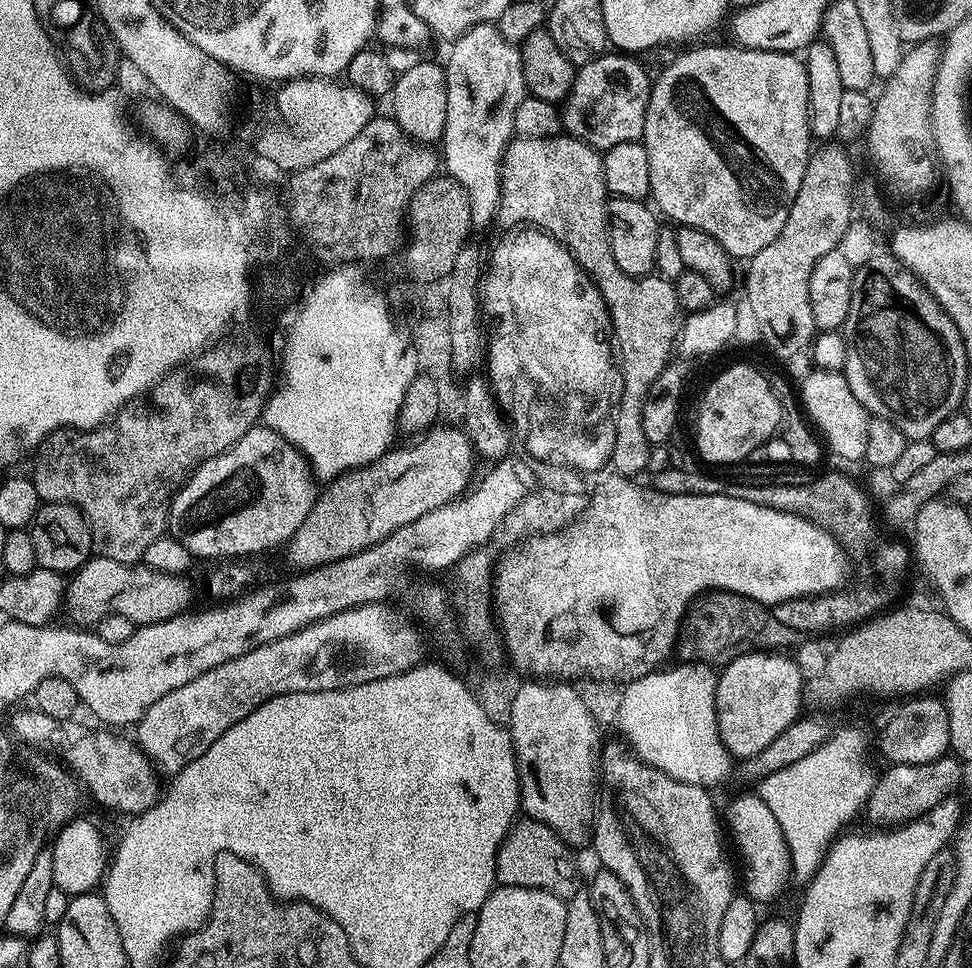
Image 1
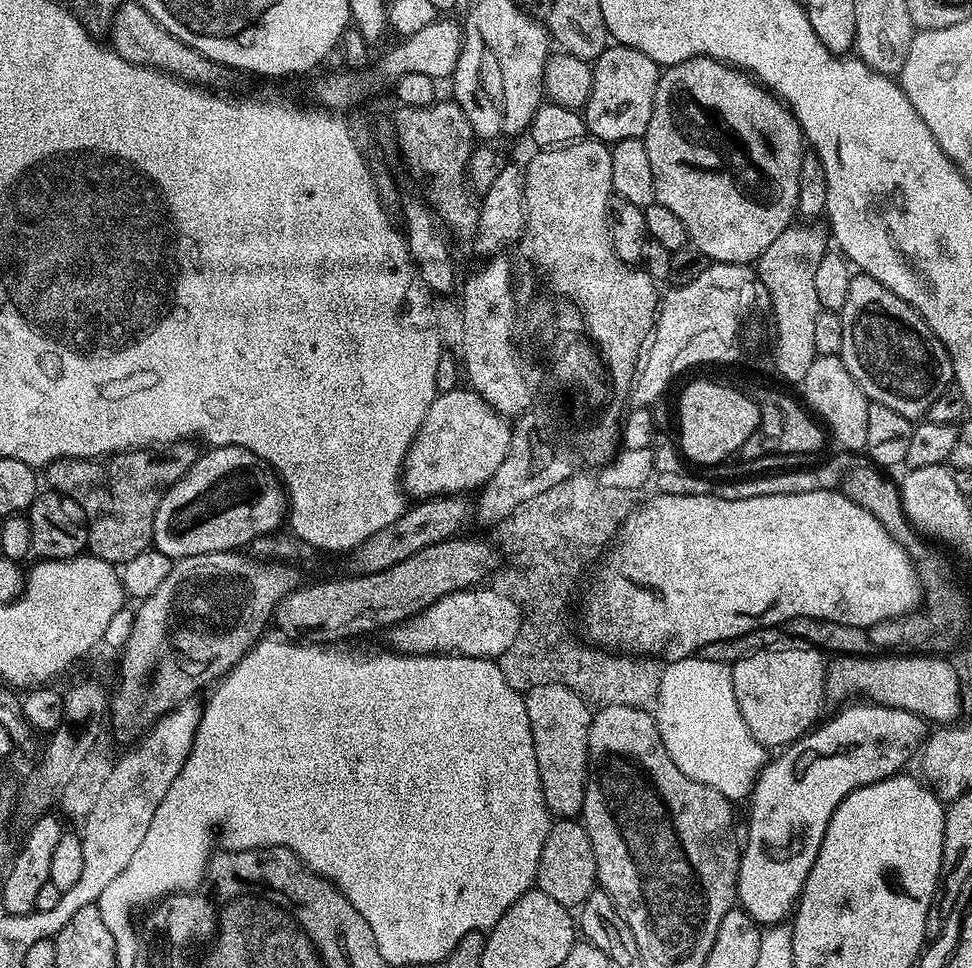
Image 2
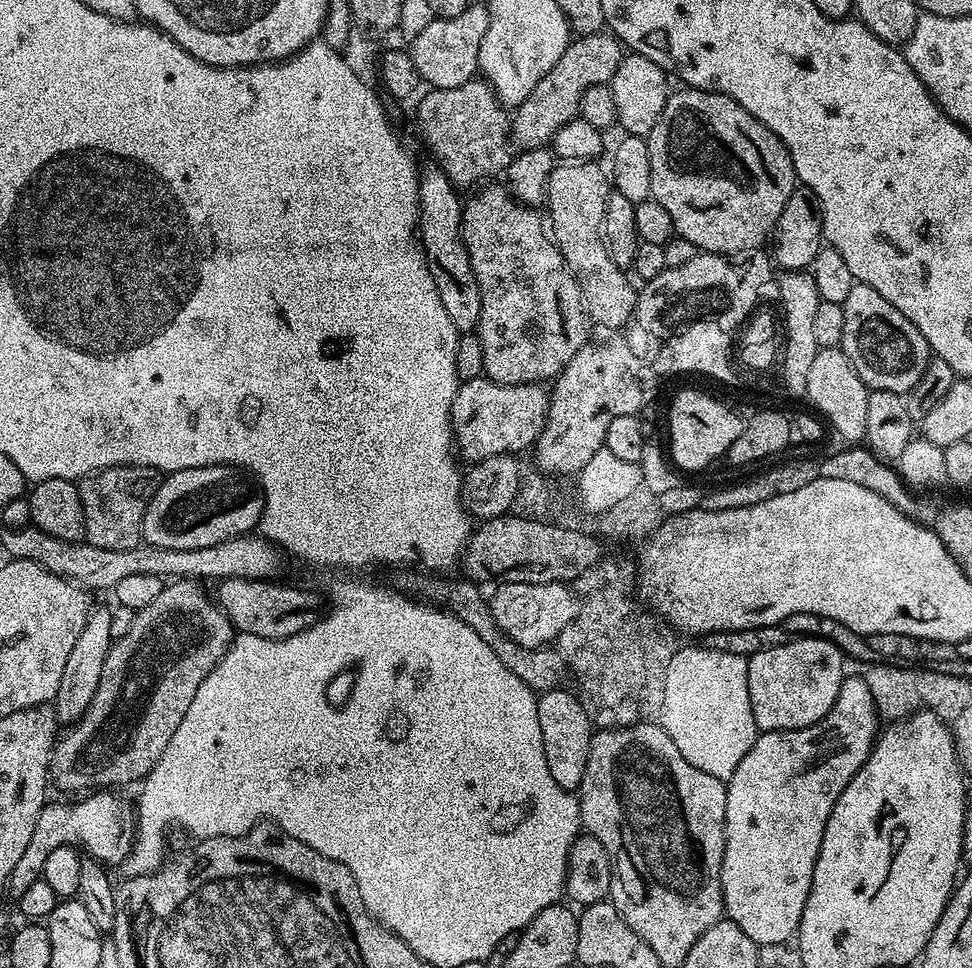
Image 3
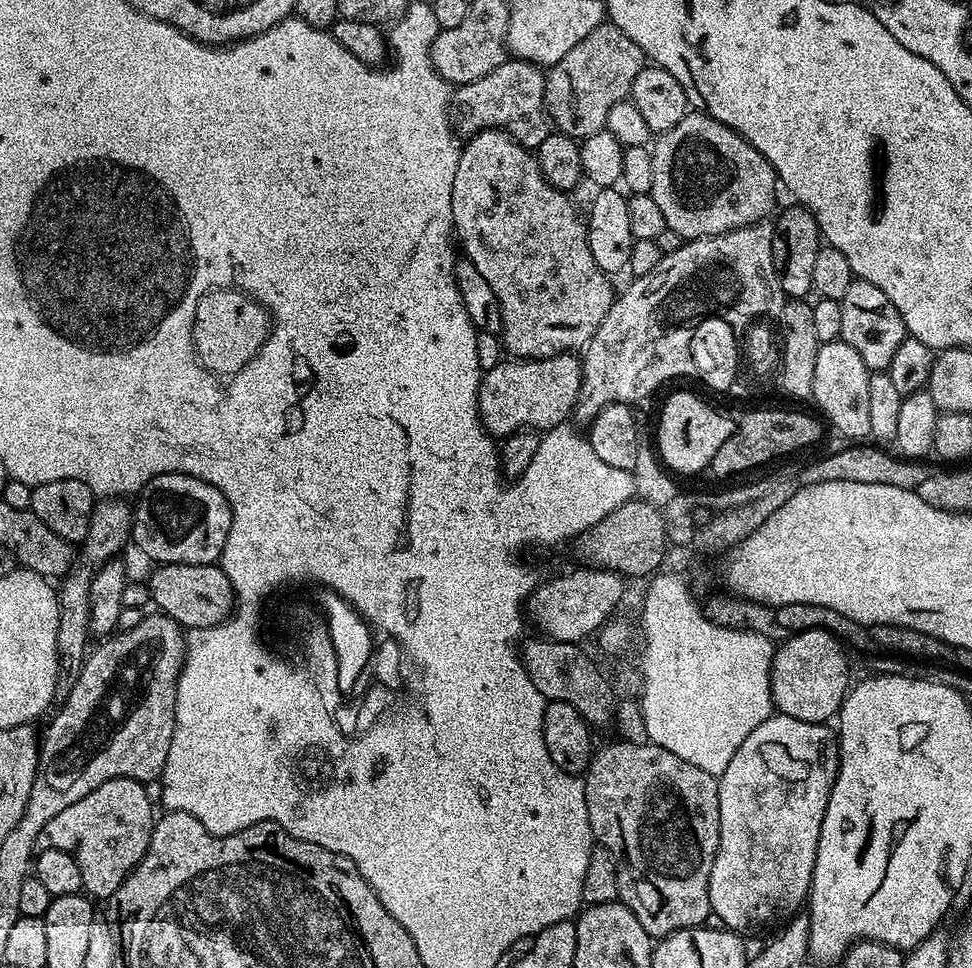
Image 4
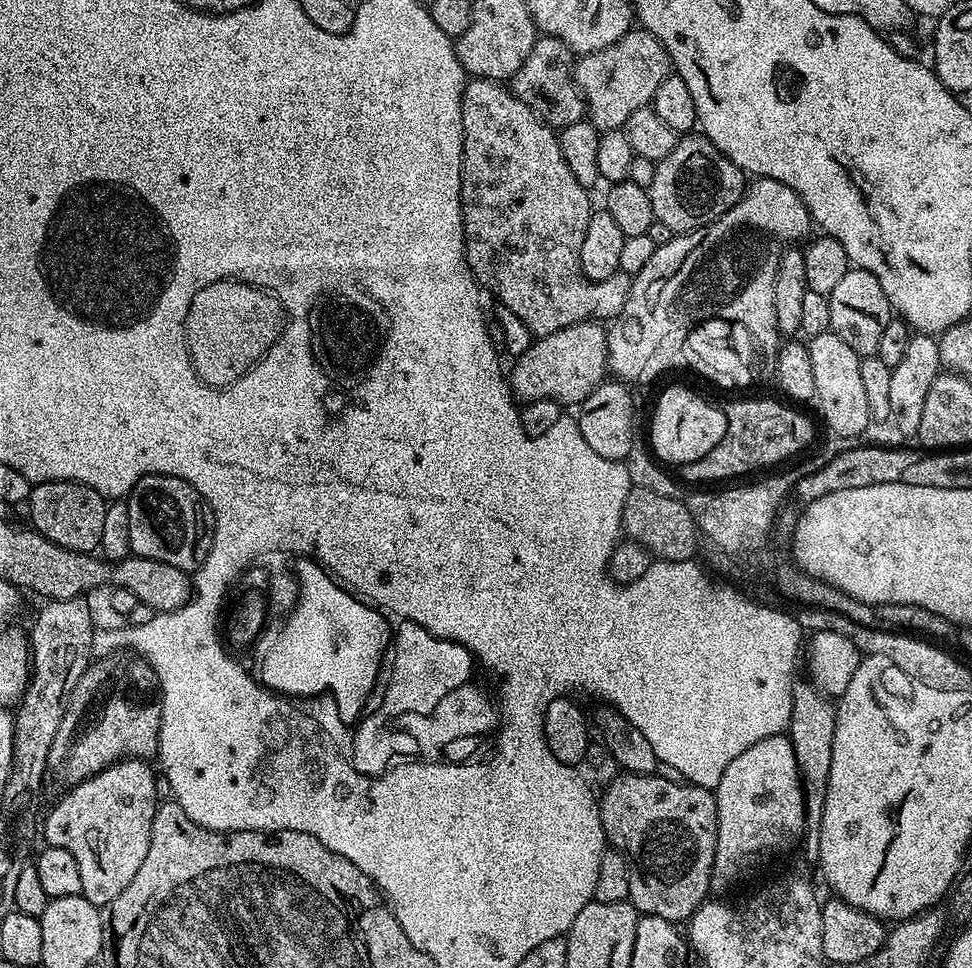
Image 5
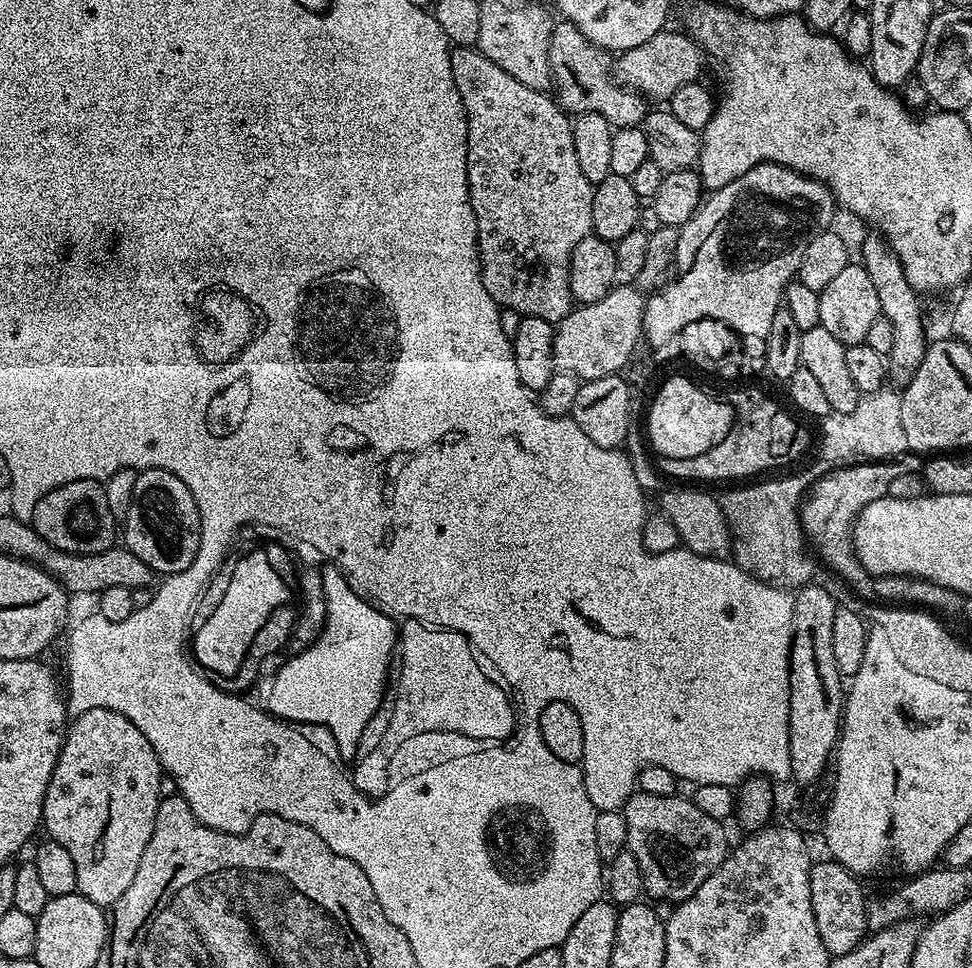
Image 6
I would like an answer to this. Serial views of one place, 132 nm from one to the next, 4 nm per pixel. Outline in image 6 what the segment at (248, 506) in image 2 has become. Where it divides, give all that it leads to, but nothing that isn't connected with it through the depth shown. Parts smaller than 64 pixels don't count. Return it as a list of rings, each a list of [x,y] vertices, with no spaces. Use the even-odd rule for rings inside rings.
[[[143,469],[134,482],[130,510],[122,518],[123,547],[138,554],[153,573],[173,576],[194,562],[199,541],[200,515],[186,482],[166,470]]]

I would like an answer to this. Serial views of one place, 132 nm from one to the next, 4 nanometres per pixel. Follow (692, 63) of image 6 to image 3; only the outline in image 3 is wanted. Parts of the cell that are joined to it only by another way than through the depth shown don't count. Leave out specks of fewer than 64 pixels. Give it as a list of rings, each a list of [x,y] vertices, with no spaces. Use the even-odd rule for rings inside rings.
[[[601,30],[589,36],[576,36],[566,46],[562,58],[558,58],[558,62],[554,62],[554,66],[550,66],[546,78],[542,78],[542,82],[538,82],[538,86],[534,86],[534,90],[530,90],[528,97],[514,109],[514,115],[510,120],[511,143],[520,150],[551,145],[554,134],[558,130],[562,130],[562,126],[566,126],[566,122],[579,117],[582,94],[586,94],[586,90],[590,90],[590,86],[608,84],[614,70],[618,70],[618,66],[624,60],[625,55],[624,45],[612,35],[611,31]]]

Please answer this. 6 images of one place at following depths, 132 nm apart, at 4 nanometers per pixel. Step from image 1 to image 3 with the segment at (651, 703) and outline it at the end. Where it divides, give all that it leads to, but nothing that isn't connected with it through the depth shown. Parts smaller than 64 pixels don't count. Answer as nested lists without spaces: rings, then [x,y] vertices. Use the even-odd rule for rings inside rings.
[[[677,647],[673,651],[672,659],[666,664],[665,702],[667,708],[664,710],[664,720],[667,720],[667,723],[663,728],[666,730],[666,734],[670,734],[670,738],[678,746],[678,750],[682,750],[682,758],[686,758],[686,762],[690,762],[690,766],[698,766],[698,770],[706,770],[706,774],[714,774],[714,778],[726,782],[734,774],[734,770],[738,770],[738,762],[742,762],[742,758],[746,758],[746,750],[750,750],[750,746],[754,746],[758,735],[754,714],[750,710],[748,656],[744,654],[739,656],[736,652],[723,652],[720,648],[679,648]]]

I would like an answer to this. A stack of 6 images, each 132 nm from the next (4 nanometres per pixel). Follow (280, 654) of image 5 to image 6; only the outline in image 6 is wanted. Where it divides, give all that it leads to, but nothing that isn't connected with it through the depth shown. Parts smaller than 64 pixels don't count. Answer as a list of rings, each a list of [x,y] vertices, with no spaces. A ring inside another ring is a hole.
[[[332,569],[325,573],[324,584],[327,585],[329,599],[327,632],[316,647],[305,650],[303,658],[286,662],[283,672],[276,680],[275,692],[272,692],[272,708],[284,716],[328,722],[332,726],[332,742],[336,748],[337,763],[349,774],[358,774],[358,766],[362,764],[362,726],[368,720],[370,712],[374,712],[374,706],[378,704],[380,696],[380,688],[372,688],[376,696],[364,696],[364,668],[372,668],[368,676],[372,676],[376,684],[384,682],[388,672],[376,672],[380,664],[368,664],[368,656],[389,656],[397,651],[396,632],[392,629],[394,622],[391,617],[376,620],[376,632],[368,628],[363,629],[363,644],[354,633],[348,632],[348,628],[354,627],[355,624],[363,626],[368,620],[368,612],[372,612],[372,607],[362,602],[341,579],[339,573],[333,572]],[[292,676],[300,680],[300,689],[296,692],[296,701],[293,704]]]

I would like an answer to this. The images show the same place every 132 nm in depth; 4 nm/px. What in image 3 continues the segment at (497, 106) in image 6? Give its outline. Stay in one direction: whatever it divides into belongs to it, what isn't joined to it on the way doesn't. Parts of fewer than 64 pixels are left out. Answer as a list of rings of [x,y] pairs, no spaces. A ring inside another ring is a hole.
[[[488,182],[477,187],[472,194],[476,196],[470,197],[469,200],[467,197],[463,201],[464,221],[462,222],[462,230],[464,231],[464,241],[466,242],[466,250],[470,254],[470,266],[474,266],[474,274],[478,278],[478,290],[482,296],[482,314],[475,335],[481,342],[482,362],[484,363],[483,375],[499,384],[543,385],[545,382],[555,381],[556,377],[560,375],[560,371],[570,362],[570,358],[574,358],[574,354],[578,354],[578,350],[589,343],[590,317],[584,306],[584,292],[580,289],[580,282],[576,275],[569,270],[568,263],[562,258],[556,241],[552,239],[545,213],[539,207],[520,203],[503,183],[500,183],[501,185],[496,183],[500,182]]]

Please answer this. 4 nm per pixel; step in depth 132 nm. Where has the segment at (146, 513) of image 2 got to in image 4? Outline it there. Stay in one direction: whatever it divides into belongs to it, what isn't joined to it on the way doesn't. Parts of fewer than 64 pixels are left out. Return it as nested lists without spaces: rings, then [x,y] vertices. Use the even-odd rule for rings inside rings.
[[[100,498],[93,503],[90,514],[90,530],[86,530],[86,538],[82,542],[84,548],[84,564],[88,569],[73,567],[67,576],[63,577],[59,585],[58,595],[60,597],[60,613],[58,614],[58,654],[60,655],[60,670],[64,674],[75,674],[84,665],[86,653],[89,651],[90,633],[88,631],[88,609],[68,608],[72,600],[87,597],[88,581],[90,579],[89,570],[97,566],[108,563],[109,560],[119,557],[120,551],[124,547],[129,547],[132,535],[132,514],[133,505],[124,498]]]

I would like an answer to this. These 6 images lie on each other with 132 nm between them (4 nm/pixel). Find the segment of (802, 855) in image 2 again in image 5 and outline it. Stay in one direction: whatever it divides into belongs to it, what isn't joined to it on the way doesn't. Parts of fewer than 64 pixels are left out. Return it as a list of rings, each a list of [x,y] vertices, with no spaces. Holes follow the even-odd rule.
[[[784,734],[771,736],[770,738],[764,738],[762,742],[754,742],[754,746],[750,746],[750,750],[742,750],[742,754],[738,754],[738,758],[734,758],[734,762],[730,762],[730,766],[726,766],[726,771],[723,772],[718,786],[714,789],[714,795],[716,798],[716,857],[712,867],[711,891],[716,894],[724,894],[727,888],[732,888],[739,882],[740,875],[747,870],[748,863],[759,852],[784,852],[787,848],[794,847],[795,849],[801,843],[804,835],[804,789],[800,779],[798,762],[792,752],[792,744],[789,737]]]

